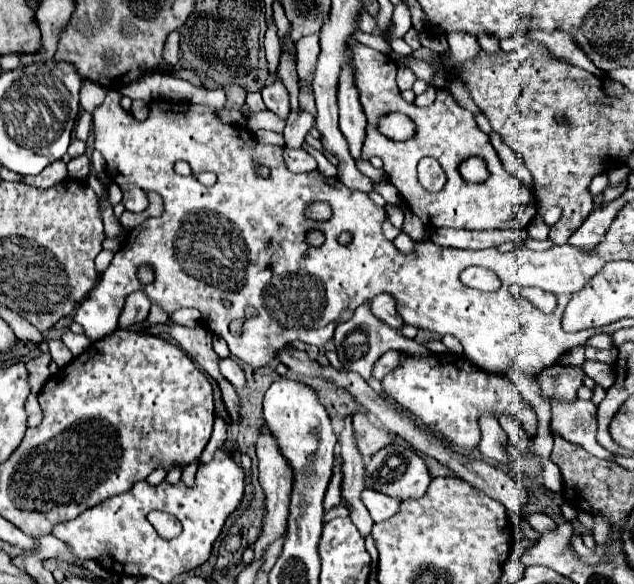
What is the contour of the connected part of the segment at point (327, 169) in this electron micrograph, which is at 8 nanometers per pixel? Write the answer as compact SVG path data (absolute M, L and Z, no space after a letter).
M304 144L302 148L317 160L317 169L320 173L326 177L334 177L337 175L337 167L328 162L323 152L310 147L308 144Z

